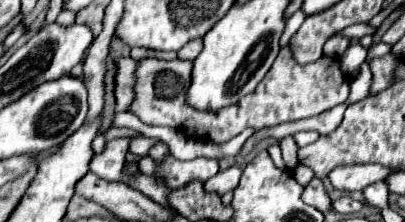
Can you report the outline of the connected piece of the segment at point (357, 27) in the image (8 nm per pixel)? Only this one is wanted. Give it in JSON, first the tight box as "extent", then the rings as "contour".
{"extent":[339,24,377,39],"contour":[[[354,24],[339,32],[339,36],[344,36],[349,39],[361,39],[365,35],[372,36],[377,28],[371,28],[368,24]]]}

